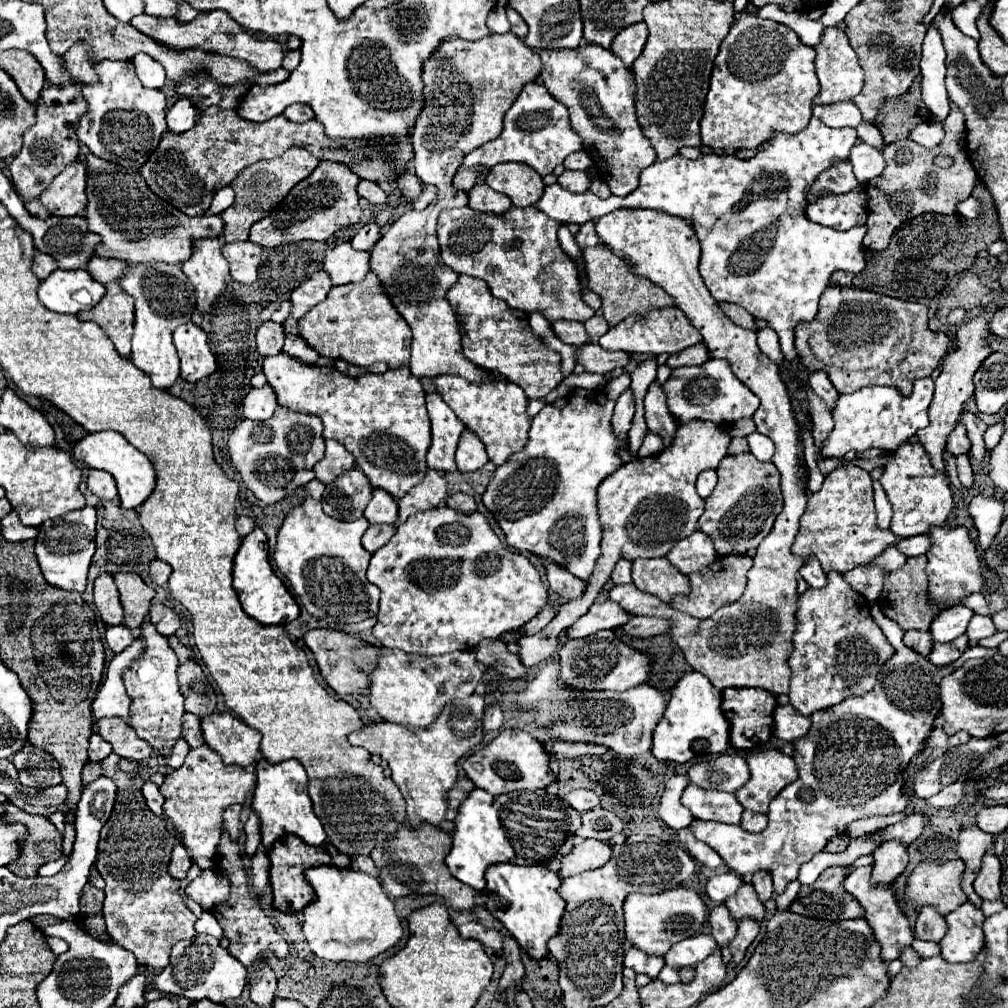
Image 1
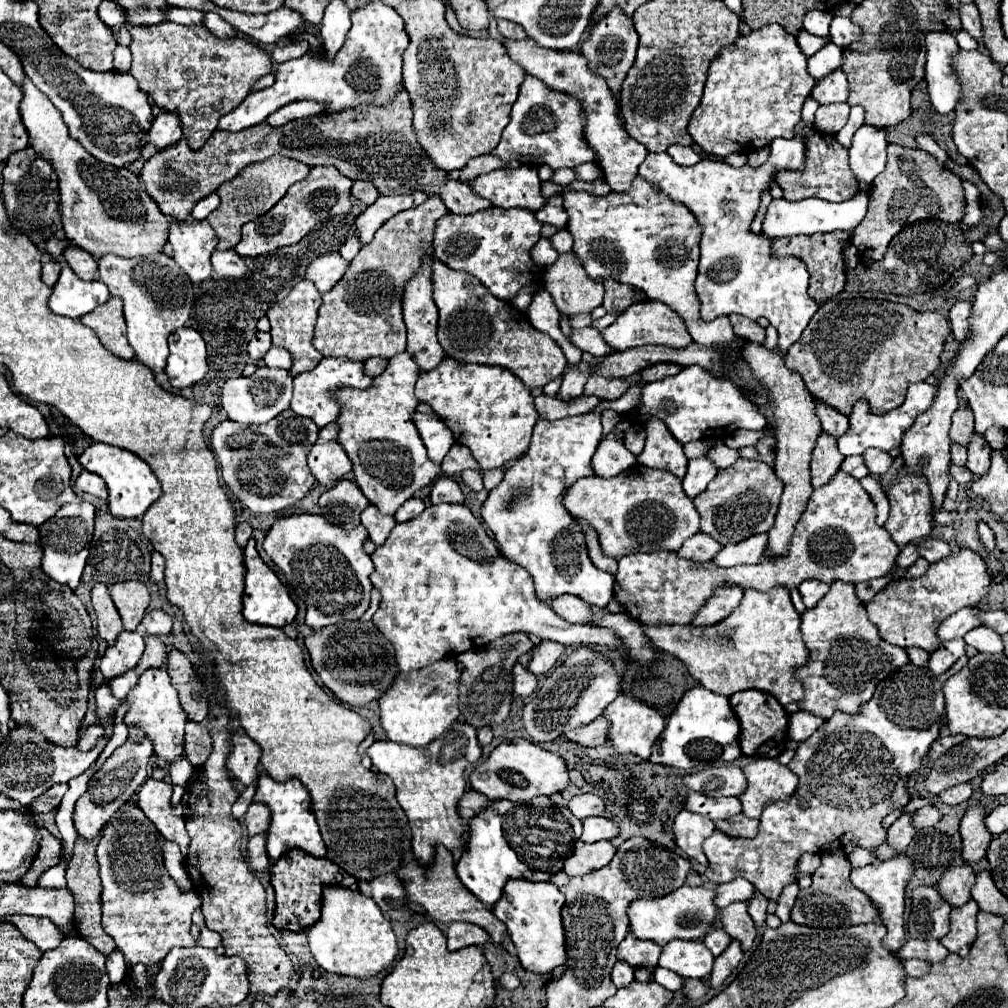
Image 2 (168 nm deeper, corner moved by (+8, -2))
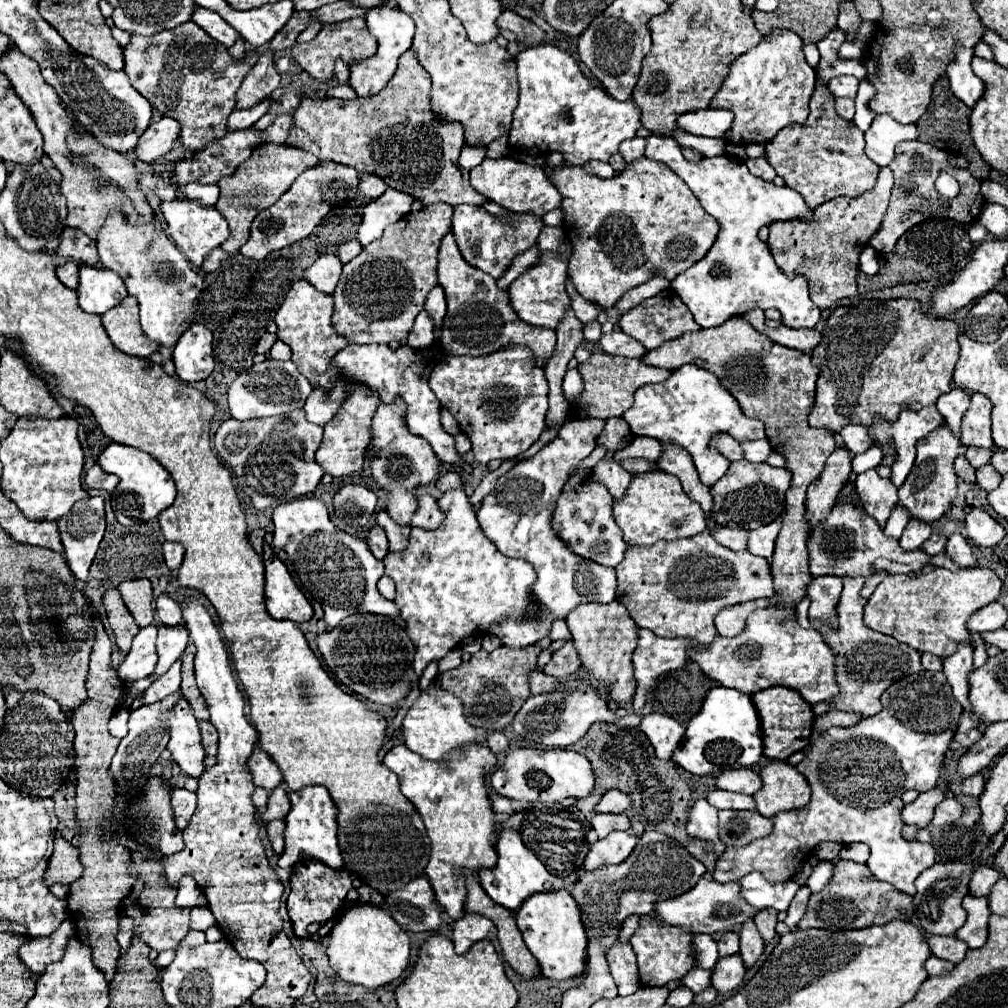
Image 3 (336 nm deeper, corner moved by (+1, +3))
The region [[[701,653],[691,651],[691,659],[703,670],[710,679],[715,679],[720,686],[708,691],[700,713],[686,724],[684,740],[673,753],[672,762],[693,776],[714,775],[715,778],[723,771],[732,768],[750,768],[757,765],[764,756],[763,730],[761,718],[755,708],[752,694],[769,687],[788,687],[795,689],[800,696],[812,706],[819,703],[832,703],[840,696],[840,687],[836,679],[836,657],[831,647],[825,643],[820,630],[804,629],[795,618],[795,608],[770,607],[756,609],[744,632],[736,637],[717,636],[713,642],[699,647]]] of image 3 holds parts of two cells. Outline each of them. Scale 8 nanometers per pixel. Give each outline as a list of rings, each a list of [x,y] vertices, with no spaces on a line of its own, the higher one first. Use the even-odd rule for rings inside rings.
[[[775,604],[770,607],[756,609],[748,622],[744,632],[736,637],[717,636],[713,642],[699,647],[701,653],[691,651],[691,659],[703,670],[710,679],[715,679],[720,686],[737,689],[748,695],[755,694],[769,687],[788,687],[795,689],[800,696],[812,706],[819,703],[832,703],[840,696],[840,687],[836,679],[836,657],[831,647],[825,643],[820,630],[804,629],[795,618],[795,608],[778,608]]]
[[[717,686],[708,691],[700,713],[686,724],[684,740],[673,753],[672,762],[693,776],[714,775],[732,768],[750,768],[764,756],[761,718],[752,695]]]

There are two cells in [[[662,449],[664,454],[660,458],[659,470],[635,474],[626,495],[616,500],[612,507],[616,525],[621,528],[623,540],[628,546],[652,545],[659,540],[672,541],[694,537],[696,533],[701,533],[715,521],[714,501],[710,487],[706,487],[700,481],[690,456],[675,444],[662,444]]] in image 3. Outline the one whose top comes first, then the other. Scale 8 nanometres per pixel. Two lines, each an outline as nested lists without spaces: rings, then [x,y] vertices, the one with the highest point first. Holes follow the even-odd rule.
[[[662,444],[662,449],[664,449],[664,454],[660,458],[658,469],[678,477],[685,494],[695,501],[695,504],[700,505],[706,520],[709,524],[713,524],[715,521],[714,501],[710,487],[706,487],[700,481],[690,456],[675,444]]]
[[[653,470],[634,475],[628,492],[612,507],[616,525],[621,528],[626,545],[652,545],[656,541],[672,541],[694,537],[710,527],[700,505],[683,491],[681,482],[666,471]]]

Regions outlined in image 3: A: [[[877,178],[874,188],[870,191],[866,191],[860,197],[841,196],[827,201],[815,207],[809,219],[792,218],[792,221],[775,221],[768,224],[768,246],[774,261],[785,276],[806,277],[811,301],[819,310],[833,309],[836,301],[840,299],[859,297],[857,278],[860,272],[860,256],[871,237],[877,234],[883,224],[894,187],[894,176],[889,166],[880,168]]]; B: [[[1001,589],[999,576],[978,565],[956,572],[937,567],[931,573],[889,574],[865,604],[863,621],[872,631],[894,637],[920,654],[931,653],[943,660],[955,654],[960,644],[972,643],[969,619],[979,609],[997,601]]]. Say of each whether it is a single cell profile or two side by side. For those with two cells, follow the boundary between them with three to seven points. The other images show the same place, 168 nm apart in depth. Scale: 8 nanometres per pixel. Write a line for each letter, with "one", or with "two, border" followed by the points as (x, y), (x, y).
A: one
B: one

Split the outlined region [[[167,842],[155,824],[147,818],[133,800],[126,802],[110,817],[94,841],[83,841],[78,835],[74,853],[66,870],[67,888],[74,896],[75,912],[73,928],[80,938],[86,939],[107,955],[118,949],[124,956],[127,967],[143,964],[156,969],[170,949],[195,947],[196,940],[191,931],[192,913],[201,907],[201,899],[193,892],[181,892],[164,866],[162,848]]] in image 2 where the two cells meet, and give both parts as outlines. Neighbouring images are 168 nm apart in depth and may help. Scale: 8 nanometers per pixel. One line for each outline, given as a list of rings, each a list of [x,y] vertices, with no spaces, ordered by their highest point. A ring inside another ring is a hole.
[[[133,800],[126,802],[102,827],[96,849],[99,865],[101,891],[101,926],[114,939],[115,946],[124,956],[127,967],[143,964],[156,969],[163,962],[170,949],[195,947],[196,940],[191,931],[192,913],[201,907],[201,899],[193,892],[181,892],[164,866],[162,848],[167,842],[155,824],[147,818]]]
[[[78,835],[74,843],[74,853],[69,859],[68,869],[66,870],[67,888],[74,896],[75,912],[73,916],[73,928],[77,930],[80,938],[86,939],[94,945],[96,950],[101,950],[107,955],[116,950],[114,939],[104,932],[101,926],[101,891],[102,884],[99,876],[99,865],[96,857],[96,849],[99,837],[94,841],[83,841]]]

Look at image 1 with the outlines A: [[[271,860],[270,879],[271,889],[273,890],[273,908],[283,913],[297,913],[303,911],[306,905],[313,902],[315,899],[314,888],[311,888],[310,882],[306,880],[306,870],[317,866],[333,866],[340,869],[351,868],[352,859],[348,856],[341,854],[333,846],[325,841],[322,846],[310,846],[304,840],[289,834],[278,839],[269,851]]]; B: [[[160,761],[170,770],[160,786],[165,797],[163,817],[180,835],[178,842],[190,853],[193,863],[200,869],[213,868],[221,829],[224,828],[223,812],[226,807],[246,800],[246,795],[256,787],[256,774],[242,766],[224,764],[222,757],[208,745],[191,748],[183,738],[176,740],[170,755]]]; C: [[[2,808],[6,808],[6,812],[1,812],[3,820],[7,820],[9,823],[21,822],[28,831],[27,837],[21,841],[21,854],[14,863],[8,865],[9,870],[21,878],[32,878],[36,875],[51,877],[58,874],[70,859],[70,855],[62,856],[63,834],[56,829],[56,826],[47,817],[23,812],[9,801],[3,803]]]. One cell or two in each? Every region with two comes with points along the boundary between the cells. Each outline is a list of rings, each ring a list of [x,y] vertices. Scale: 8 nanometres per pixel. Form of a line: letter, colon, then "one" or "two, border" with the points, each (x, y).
A: one
B: two, border (191, 748), (185, 755), (181, 765), (170, 770)
C: two, border (62, 856), (46, 862), (37, 871), (37, 874)

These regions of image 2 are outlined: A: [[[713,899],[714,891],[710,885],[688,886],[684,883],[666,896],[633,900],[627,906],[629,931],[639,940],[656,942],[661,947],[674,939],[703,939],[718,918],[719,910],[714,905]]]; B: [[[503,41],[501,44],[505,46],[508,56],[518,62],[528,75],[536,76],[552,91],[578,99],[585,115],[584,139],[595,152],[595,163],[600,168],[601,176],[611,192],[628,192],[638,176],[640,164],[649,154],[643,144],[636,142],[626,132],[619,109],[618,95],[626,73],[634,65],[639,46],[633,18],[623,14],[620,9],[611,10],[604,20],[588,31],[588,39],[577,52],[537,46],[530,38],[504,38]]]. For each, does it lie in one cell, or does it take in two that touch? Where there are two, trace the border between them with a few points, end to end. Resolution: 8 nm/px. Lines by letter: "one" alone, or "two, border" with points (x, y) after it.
A: one
B: two, border (579, 51), (587, 59), (588, 64), (605, 79), (607, 86), (617, 96)

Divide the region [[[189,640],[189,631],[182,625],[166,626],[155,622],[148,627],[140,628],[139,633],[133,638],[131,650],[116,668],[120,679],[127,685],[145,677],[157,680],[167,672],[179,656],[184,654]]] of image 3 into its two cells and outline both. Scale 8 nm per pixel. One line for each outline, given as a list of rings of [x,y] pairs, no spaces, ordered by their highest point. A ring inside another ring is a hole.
[[[155,622],[148,627],[140,628],[133,638],[131,650],[116,668],[118,675],[124,683],[137,681],[137,679],[150,678],[158,663],[156,640],[159,623]]]
[[[159,624],[156,640],[158,663],[154,673],[150,676],[151,680],[157,680],[157,678],[167,672],[177,658],[184,654],[189,640],[190,634],[186,627],[182,625],[166,626]]]

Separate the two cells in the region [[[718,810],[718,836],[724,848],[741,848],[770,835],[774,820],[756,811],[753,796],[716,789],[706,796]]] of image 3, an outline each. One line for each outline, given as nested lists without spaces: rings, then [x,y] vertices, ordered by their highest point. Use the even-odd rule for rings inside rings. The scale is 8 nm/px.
[[[716,789],[706,799],[717,810],[756,810],[754,797],[742,793]]]
[[[718,810],[718,836],[724,848],[741,848],[756,839],[770,835],[774,826],[772,818],[766,818],[756,810]]]

